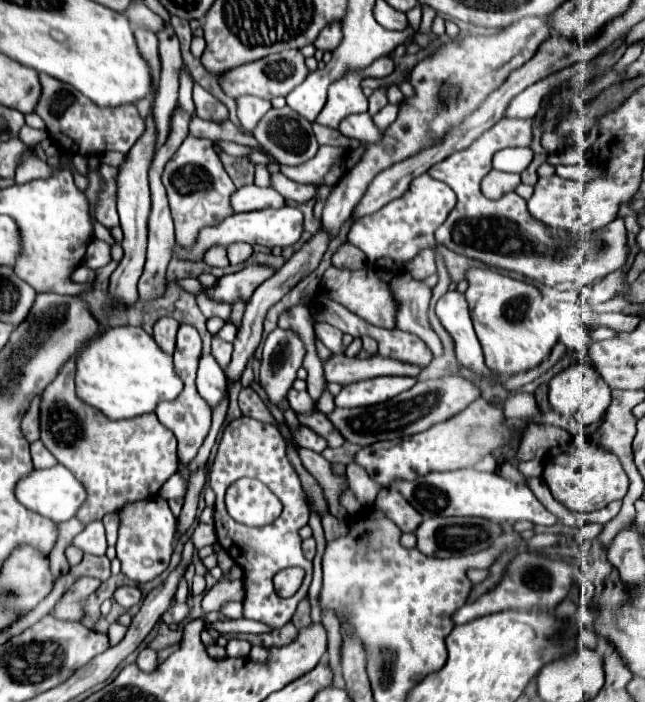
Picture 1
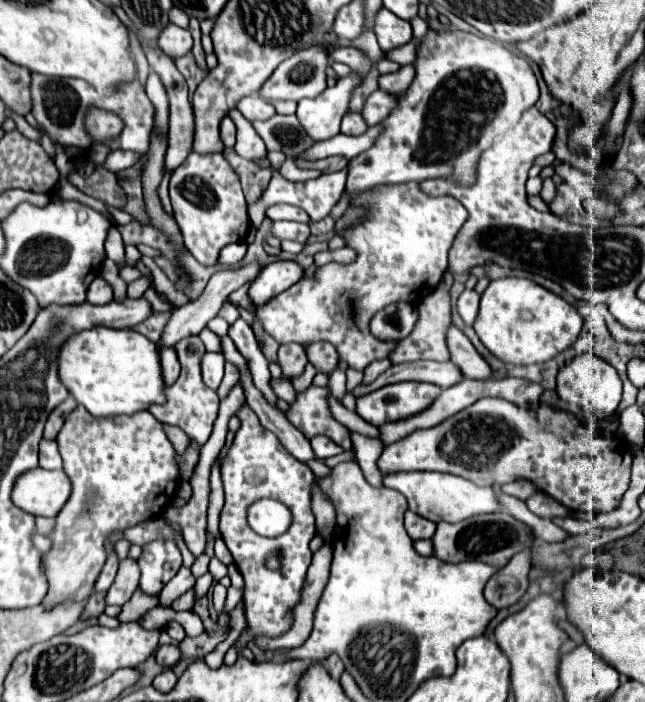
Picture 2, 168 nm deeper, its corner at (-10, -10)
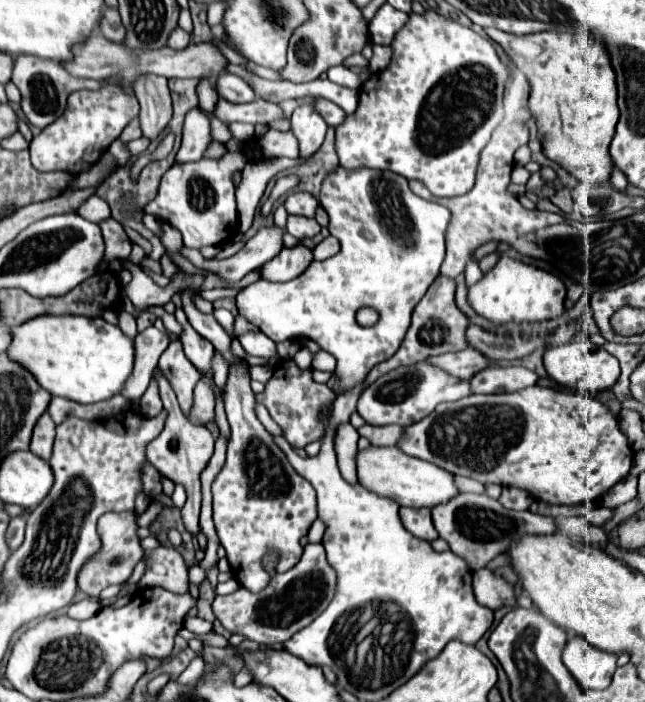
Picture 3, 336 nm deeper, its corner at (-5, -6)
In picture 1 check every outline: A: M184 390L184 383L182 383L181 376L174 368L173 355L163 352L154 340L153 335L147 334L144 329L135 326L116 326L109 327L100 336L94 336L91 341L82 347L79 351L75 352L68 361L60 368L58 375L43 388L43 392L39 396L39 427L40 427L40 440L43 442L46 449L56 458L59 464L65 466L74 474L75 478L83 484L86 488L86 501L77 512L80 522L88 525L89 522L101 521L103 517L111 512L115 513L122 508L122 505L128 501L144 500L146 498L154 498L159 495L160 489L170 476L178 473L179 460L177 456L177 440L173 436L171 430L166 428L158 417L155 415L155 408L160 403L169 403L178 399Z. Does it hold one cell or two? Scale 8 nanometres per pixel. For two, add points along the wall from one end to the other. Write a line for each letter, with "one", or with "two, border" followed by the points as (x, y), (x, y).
A: two, border (79, 351), (74, 388), (81, 399), (115, 420), (154, 413)

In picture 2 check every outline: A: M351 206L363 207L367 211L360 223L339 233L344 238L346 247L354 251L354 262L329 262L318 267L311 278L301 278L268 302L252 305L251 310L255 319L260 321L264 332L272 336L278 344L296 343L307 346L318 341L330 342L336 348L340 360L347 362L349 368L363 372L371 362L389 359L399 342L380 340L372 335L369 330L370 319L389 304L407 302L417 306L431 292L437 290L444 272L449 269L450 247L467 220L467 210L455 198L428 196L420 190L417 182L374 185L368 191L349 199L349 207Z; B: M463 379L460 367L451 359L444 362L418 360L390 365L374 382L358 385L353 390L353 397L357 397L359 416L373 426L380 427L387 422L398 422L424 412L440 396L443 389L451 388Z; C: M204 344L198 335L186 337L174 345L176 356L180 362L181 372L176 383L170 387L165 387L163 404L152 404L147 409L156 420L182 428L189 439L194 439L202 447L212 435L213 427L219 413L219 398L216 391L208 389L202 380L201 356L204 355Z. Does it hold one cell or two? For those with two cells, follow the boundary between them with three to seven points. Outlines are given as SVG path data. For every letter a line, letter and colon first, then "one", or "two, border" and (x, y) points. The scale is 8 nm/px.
A: one
B: two, border (443, 388), (428, 381), (396, 381), (357, 397)
C: one

